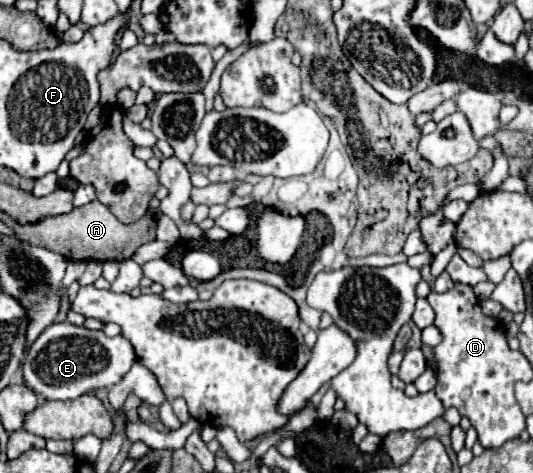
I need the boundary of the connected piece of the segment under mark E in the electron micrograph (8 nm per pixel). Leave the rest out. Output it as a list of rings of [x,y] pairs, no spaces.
[[[54,322],[32,344],[24,358],[22,374],[26,386],[46,400],[68,400],[98,388],[114,386],[128,374],[134,362],[136,354],[124,336],[110,338],[102,330],[90,330],[70,322]]]

